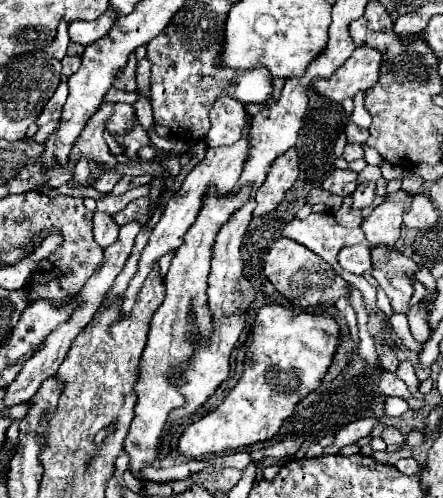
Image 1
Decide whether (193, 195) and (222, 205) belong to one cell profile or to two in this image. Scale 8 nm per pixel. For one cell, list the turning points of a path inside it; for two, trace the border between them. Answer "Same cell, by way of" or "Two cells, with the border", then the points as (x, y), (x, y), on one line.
Two cells, with the border (192, 224), (196, 221), (200, 210), (204, 207), (204, 198), (207, 196), (209, 189), (215, 189), (215, 193), (219, 193), (220, 196), (230, 193)

